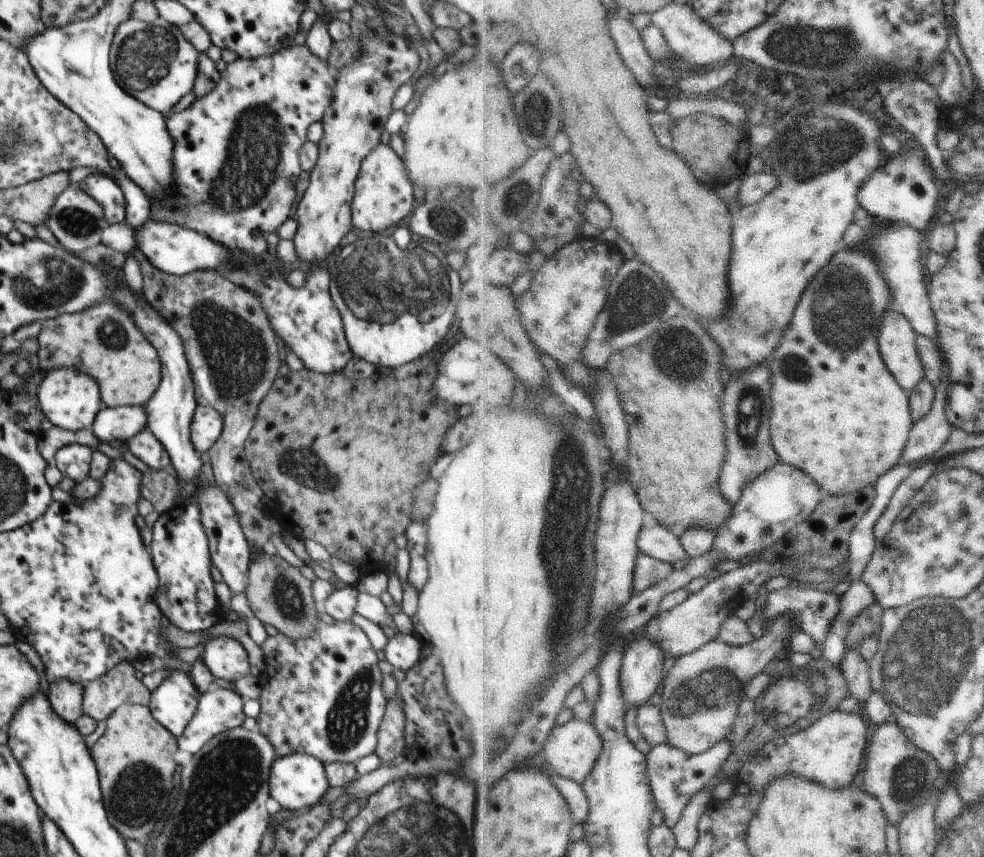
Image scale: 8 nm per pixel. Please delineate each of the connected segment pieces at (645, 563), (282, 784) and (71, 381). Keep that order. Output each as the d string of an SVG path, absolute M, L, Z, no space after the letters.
M641 553L635 573L634 596L658 586L661 582L668 580L676 571L674 564L662 562L646 553Z
M294 753L277 757L271 766L268 784L270 796L282 808L292 810L292 812L317 805L330 786L328 780L326 780L323 762L306 753Z
M54 368L44 373L36 392L42 414L57 426L69 431L91 429L96 414L104 406L96 380L83 371L70 368Z

